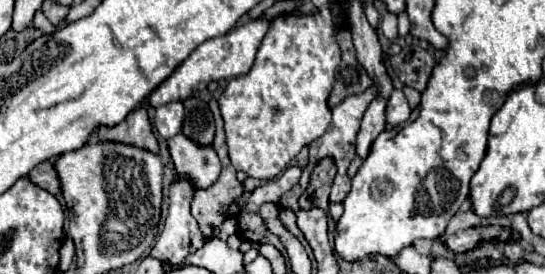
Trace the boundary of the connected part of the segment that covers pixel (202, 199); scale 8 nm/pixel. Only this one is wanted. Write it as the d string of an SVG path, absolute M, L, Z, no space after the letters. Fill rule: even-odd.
M215 98L209 100L209 110L215 118L215 142L213 148L221 158L223 170L217 182L205 190L197 190L195 198L191 202L191 214L201 226L201 232L205 238L211 236L213 228L219 226L227 218L227 206L245 192L241 182L235 176L235 170L227 156L227 144L225 144L225 132L223 132L223 118L219 114L219 106L215 106Z

